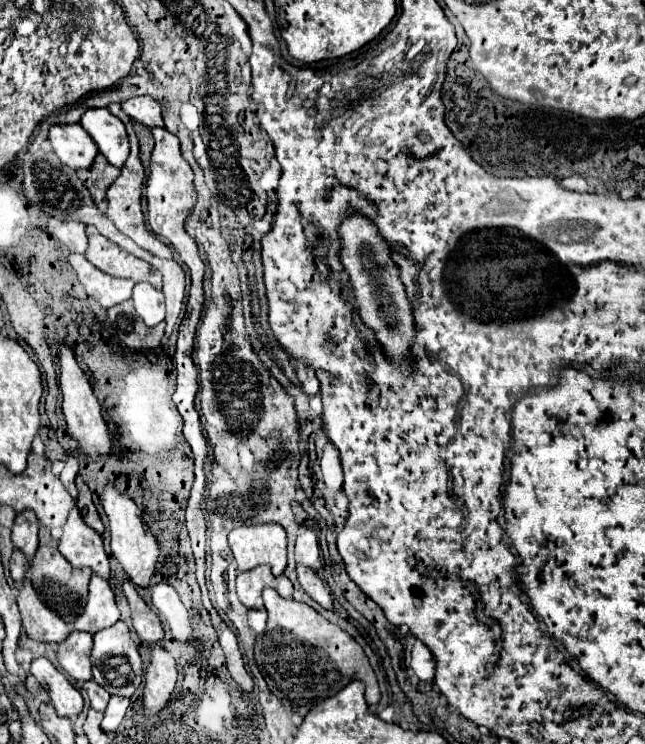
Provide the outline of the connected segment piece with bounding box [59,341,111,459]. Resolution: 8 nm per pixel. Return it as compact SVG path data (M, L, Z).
M59 341L59 367L61 367L61 373L59 373L59 389L63 393L63 405L61 407L63 407L63 415L67 419L69 435L79 441L81 449L89 457L93 457L93 459L107 457L109 455L109 447L111 447L111 439L109 439L107 425L105 425L105 421L101 417L99 401L93 395L93 389L91 389L91 385L89 385L83 369L77 365L73 349L65 341Z

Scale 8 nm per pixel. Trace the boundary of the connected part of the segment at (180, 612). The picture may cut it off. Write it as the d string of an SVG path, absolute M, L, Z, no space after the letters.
M155 583L151 585L151 603L157 609L157 613L161 615L161 619L165 619L171 627L171 633L175 639L179 641L187 641L193 635L191 623L189 623L189 615L177 595L177 591L169 585L169 583Z

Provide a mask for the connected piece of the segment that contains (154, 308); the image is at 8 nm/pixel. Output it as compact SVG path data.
M137 283L133 289L135 311L147 327L155 327L165 319L165 301L163 293L153 289L149 283Z

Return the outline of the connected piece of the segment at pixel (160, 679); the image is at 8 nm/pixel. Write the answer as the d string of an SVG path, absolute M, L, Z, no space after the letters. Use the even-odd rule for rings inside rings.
M153 645L151 663L145 671L145 685L143 685L145 717L155 715L167 705L169 695L175 689L175 681L177 681L175 659L161 645Z

